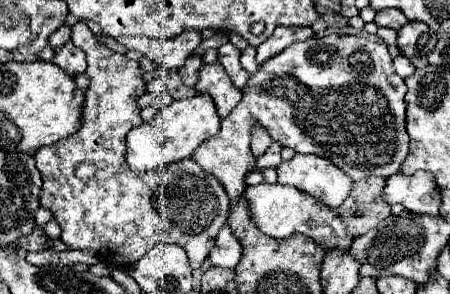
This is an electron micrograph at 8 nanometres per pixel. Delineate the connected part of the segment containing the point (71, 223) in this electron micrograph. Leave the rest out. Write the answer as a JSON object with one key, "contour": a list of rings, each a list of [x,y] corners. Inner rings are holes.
{"contour":[[[76,22],[72,26],[72,42],[84,50],[88,62],[86,74],[90,78],[90,86],[86,90],[86,106],[82,112],[82,128],[74,136],[68,136],[52,146],[44,146],[36,152],[36,168],[42,174],[40,206],[48,208],[54,214],[56,222],[62,228],[60,240],[68,248],[94,250],[102,262],[114,268],[126,268],[128,264],[134,264],[158,242],[182,244],[188,254],[190,266],[194,270],[200,268],[210,248],[214,246],[218,230],[226,224],[230,206],[226,190],[216,180],[216,176],[202,172],[202,168],[198,168],[196,160],[192,158],[156,168],[154,172],[132,172],[124,160],[124,154],[126,134],[142,124],[138,98],[146,92],[146,82],[142,80],[140,62],[102,46],[90,32],[86,22]]]}

